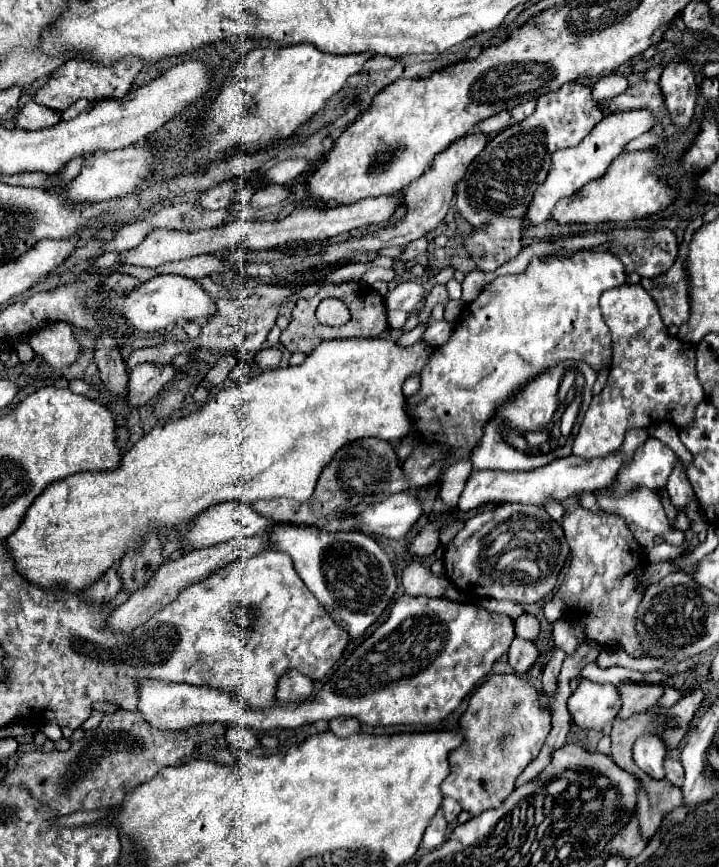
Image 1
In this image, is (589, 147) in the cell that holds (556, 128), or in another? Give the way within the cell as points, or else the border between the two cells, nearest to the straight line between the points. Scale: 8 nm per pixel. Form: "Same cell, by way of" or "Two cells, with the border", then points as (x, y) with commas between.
Two cells, with the border (530, 205), (537, 187), (547, 178), (547, 173), (551, 168), (553, 153), (579, 145), (593, 130), (593, 127), (605, 115), (609, 115), (612, 112)

